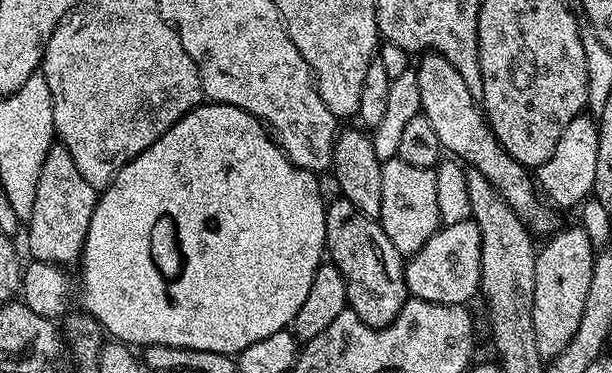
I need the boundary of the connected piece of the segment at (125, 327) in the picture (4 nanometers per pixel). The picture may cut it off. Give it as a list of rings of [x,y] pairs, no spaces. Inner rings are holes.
[[[201,103],[182,116],[173,127],[166,129],[166,133],[162,133],[162,137],[158,137],[150,149],[131,159],[112,182],[99,192],[94,217],[90,217],[90,229],[86,233],[84,253],[78,260],[83,310],[107,334],[109,331],[113,340],[140,349],[150,345],[170,345],[182,349],[206,349],[210,353],[226,353],[235,357],[242,349],[246,349],[246,345],[254,345],[254,341],[266,341],[270,333],[291,328],[298,308],[302,306],[302,301],[306,301],[310,281],[314,281],[314,273],[326,255],[326,199],[320,196],[320,183],[316,179],[319,178],[313,172],[295,167],[264,124],[250,113],[225,103]]]

